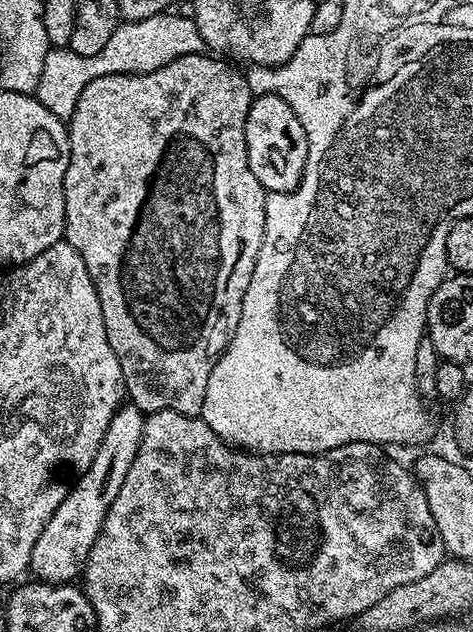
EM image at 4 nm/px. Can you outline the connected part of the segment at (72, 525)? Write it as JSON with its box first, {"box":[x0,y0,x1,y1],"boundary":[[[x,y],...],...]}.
{"box":[30,404,145,584],"boundary":[[[122,404],[114,412],[90,468],[73,482],[66,500],[46,520],[46,528],[42,528],[38,544],[34,544],[30,570],[39,581],[68,584],[81,577],[90,548],[94,548],[94,540],[98,540],[98,532],[106,520],[106,512],[110,512],[110,504],[114,504],[114,496],[118,496],[118,488],[122,488],[122,480],[126,480],[126,472],[134,464],[145,417],[144,411],[131,404]]]}

